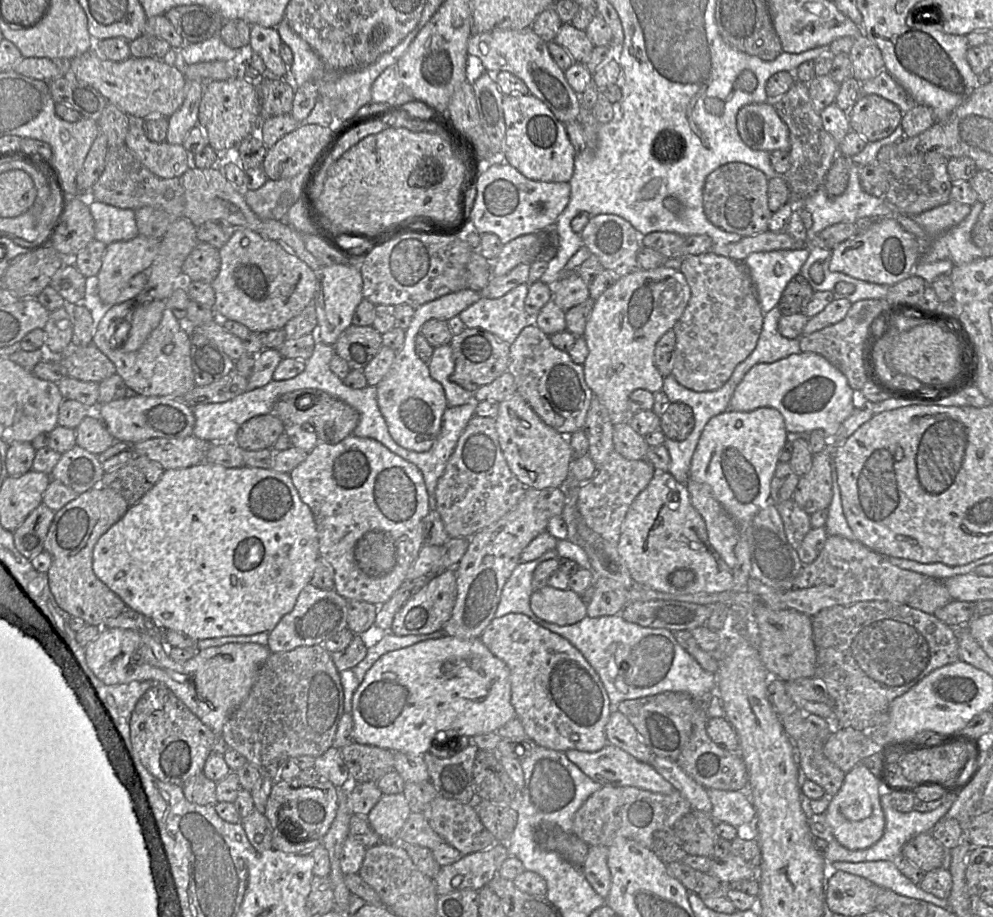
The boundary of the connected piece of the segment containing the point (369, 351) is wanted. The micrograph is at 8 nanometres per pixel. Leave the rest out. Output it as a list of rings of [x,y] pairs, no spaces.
[[[352,324],[340,334],[333,348],[351,369],[363,370],[382,346],[382,334],[373,326]]]

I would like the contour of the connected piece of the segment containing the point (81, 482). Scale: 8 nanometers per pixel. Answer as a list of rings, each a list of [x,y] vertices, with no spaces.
[[[76,445],[61,454],[60,460],[49,475],[51,479],[82,494],[97,487],[101,483],[104,473],[98,455]]]

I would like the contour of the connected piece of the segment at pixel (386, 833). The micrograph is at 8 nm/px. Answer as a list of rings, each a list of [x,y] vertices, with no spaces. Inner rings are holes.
[[[403,792],[383,794],[367,815],[367,821],[382,842],[397,842],[396,838],[410,812]]]

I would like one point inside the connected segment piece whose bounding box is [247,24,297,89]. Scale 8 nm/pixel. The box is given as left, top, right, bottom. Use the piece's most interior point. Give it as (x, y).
(265, 41)

